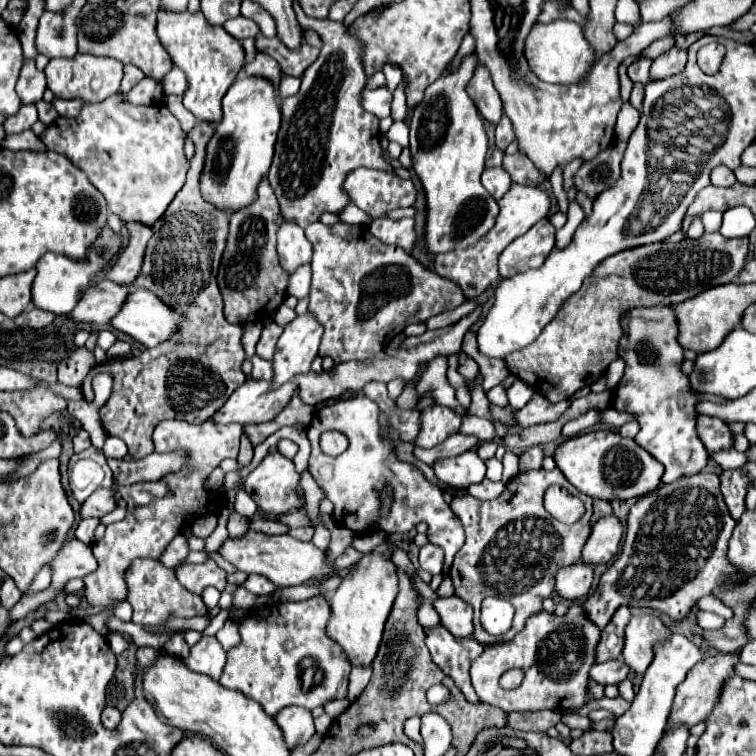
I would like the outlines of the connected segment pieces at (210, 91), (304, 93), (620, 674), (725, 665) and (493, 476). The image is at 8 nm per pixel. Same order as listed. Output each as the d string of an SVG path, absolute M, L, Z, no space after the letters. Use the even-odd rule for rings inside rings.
M159 13L157 19L157 35L171 55L173 65L185 73L189 83L183 93L183 105L197 117L197 121L219 123L221 99L245 63L245 49L241 41L229 35L223 27L211 29L207 21L203 21L201 13Z
M297 1L295 13L303 27L311 27L319 33L323 47L315 63L305 69L299 93L281 101L283 121L269 169L269 181L281 205L283 219L295 221L305 229L319 221L321 213L339 213L349 205L347 195L343 193L347 173L357 167L393 173L393 165L383 157L379 119L359 107L359 93L363 91L367 77L359 61L359 43L351 37L349 27L331 19L311 19Z
M613 659L605 663L597 663L591 667L591 679L601 685L619 685L629 673L629 667L623 659Z
M715 653L709 659L705 659L703 663L695 665L691 669L691 673L687 673L685 681L681 685L677 685L675 705L673 705L667 725L675 725L675 721L687 721L687 725L697 725L699 721L707 719L719 701L723 683L733 675L733 667L739 663L739 657L741 657L739 653Z
M493 457L493 459L487 461L487 477L491 481L501 481L501 469L503 469L503 465L501 465L499 459Z

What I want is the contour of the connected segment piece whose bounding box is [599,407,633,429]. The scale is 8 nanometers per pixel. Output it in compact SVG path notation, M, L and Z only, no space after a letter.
M609 407L609 409L605 409L603 413L601 413L601 419L599 419L601 423L605 423L605 425L609 425L609 427L621 427L621 425L625 425L627 421L633 421L633 417L629 415L629 413L621 413L621 411L617 411L617 409L613 409L613 407Z

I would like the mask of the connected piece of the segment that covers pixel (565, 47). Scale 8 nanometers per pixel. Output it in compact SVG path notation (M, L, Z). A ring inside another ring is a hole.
M557 19L545 25L543 23L533 25L527 37L525 57L539 79L547 83L563 83L563 85L583 83L583 79L587 77L587 73L593 69L597 61L595 49L589 45L589 41L583 35L583 27L567 19Z

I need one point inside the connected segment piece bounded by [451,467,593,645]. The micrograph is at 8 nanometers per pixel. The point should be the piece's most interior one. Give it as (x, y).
(513, 548)

